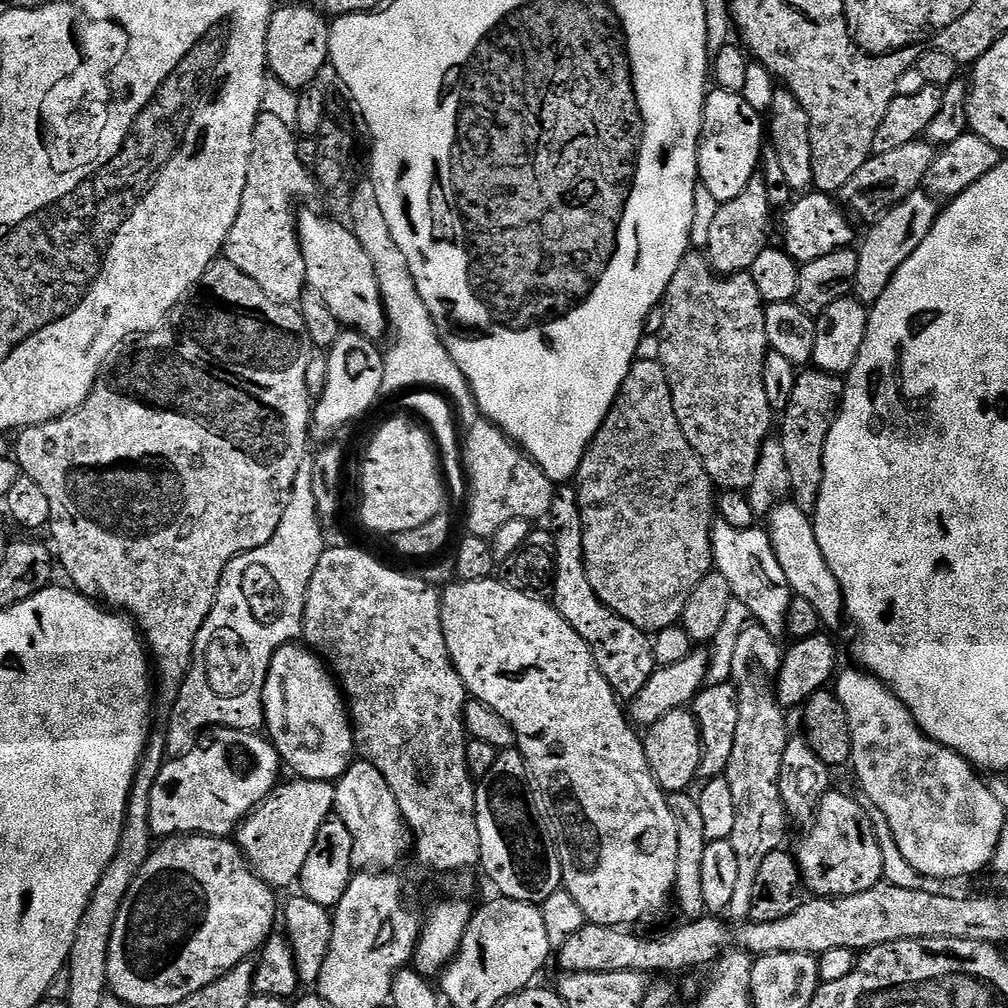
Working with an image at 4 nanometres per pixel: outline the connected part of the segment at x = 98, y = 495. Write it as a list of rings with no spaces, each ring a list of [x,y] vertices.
[[[218,258],[206,270],[206,274],[200,279],[198,285],[200,297],[189,306],[183,309],[184,317],[177,322],[176,328],[168,328],[169,326],[161,326],[154,332],[150,332],[139,337],[140,345],[132,348],[120,361],[117,359],[111,365],[112,373],[105,375],[103,379],[93,388],[92,393],[88,396],[88,401],[81,408],[76,408],[72,412],[67,412],[65,416],[54,418],[50,422],[42,422],[36,424],[32,428],[23,429],[19,433],[20,436],[20,456],[18,455],[18,463],[25,473],[31,474],[38,478],[45,492],[52,499],[52,506],[55,512],[55,520],[51,525],[52,532],[56,535],[55,547],[61,548],[58,552],[58,560],[64,563],[64,568],[68,571],[68,576],[73,585],[82,592],[96,598],[99,597],[105,605],[111,606],[116,610],[123,610],[125,613],[131,614],[133,617],[140,616],[138,624],[141,629],[148,631],[146,640],[149,645],[156,647],[156,656],[154,652],[154,664],[160,667],[160,676],[164,679],[164,688],[172,694],[179,693],[182,681],[189,675],[190,669],[194,663],[194,657],[198,647],[200,631],[202,626],[208,620],[208,615],[212,613],[213,606],[216,605],[216,595],[220,592],[220,583],[224,580],[224,571],[230,566],[230,562],[234,558],[238,558],[242,553],[254,550],[258,546],[266,546],[266,542],[270,542],[270,538],[274,538],[278,526],[282,523],[283,515],[287,513],[287,508],[291,506],[294,499],[292,491],[296,488],[296,479],[300,476],[300,471],[304,468],[304,459],[308,456],[308,431],[313,431],[312,414],[314,411],[314,392],[308,389],[308,375],[312,372],[312,351],[314,345],[312,335],[308,329],[308,323],[304,321],[303,311],[299,307],[293,306],[291,303],[283,300],[275,300],[268,291],[254,278],[250,278],[238,270],[238,266],[234,266],[226,258]]]

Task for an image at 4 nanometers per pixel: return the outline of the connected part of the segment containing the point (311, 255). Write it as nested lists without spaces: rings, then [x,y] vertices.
[[[301,211],[298,216],[300,244],[308,267],[308,284],[330,306],[341,325],[380,338],[389,327],[384,298],[374,262],[347,223],[335,224],[320,212]]]

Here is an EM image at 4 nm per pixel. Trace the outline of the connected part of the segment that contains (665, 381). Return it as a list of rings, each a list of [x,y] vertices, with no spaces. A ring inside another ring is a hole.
[[[637,359],[636,363],[632,365],[628,377],[624,379],[624,385],[620,387],[620,393],[616,396],[616,404],[609,410],[599,434],[592,440],[584,460],[580,463],[579,480],[578,492],[586,507],[583,555],[586,557],[588,575],[592,579],[596,591],[619,615],[624,617],[624,620],[630,621],[632,625],[636,625],[644,631],[655,634],[662,629],[677,625],[692,603],[692,595],[696,588],[714,568],[712,532],[718,520],[718,504],[716,508],[718,488],[711,474],[706,470],[702,458],[696,453],[696,448],[690,442],[690,438],[685,434],[683,426],[680,425],[672,397],[672,381],[667,368],[659,359],[652,361]]]

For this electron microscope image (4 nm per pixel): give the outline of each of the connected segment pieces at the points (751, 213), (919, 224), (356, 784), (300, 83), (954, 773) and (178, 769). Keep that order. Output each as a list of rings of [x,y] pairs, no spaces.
[[[753,182],[749,188],[742,190],[742,194],[738,194],[738,198],[720,204],[715,214],[706,245],[706,255],[721,274],[748,272],[758,254],[762,254],[762,250],[769,247],[768,227],[772,224],[774,205],[768,197],[769,185],[760,183]]]
[[[924,190],[911,192],[900,204],[896,204],[885,212],[883,216],[875,221],[874,226],[868,232],[868,241],[860,252],[860,261],[858,262],[858,274],[856,275],[855,287],[861,288],[866,295],[871,298],[879,297],[880,293],[886,290],[886,286],[898,274],[902,262],[922,246],[926,234],[934,226],[936,219],[940,217],[942,211],[937,197]]]
[[[363,758],[357,759],[344,771],[340,777],[336,790],[336,807],[339,819],[344,820],[348,824],[350,834],[356,843],[356,854],[361,861],[364,860],[369,869],[372,870],[392,870],[397,866],[396,863],[403,858],[404,855],[409,855],[410,849],[414,844],[414,836],[410,831],[408,824],[405,821],[404,814],[400,809],[400,802],[390,782],[381,774],[379,768],[375,768],[370,760]]]
[[[304,4],[277,7],[272,14],[268,31],[268,66],[271,75],[288,89],[308,90],[320,76],[320,71],[330,64],[330,20],[323,11]]]
[[[859,666],[843,672],[835,677],[834,691],[852,720],[851,763],[856,764],[856,776],[865,794],[880,807],[884,815],[881,817],[892,825],[893,833],[904,832],[906,855],[912,862],[912,869],[934,882],[960,880],[987,869],[1006,828],[1004,808],[999,798],[984,785],[980,777],[983,775],[959,752],[930,736],[918,723],[915,712],[879,677]]]
[[[213,726],[196,741],[190,754],[169,759],[152,787],[153,837],[167,838],[177,834],[231,837],[237,825],[247,820],[276,791],[282,780],[281,749],[267,735],[258,733]]]

